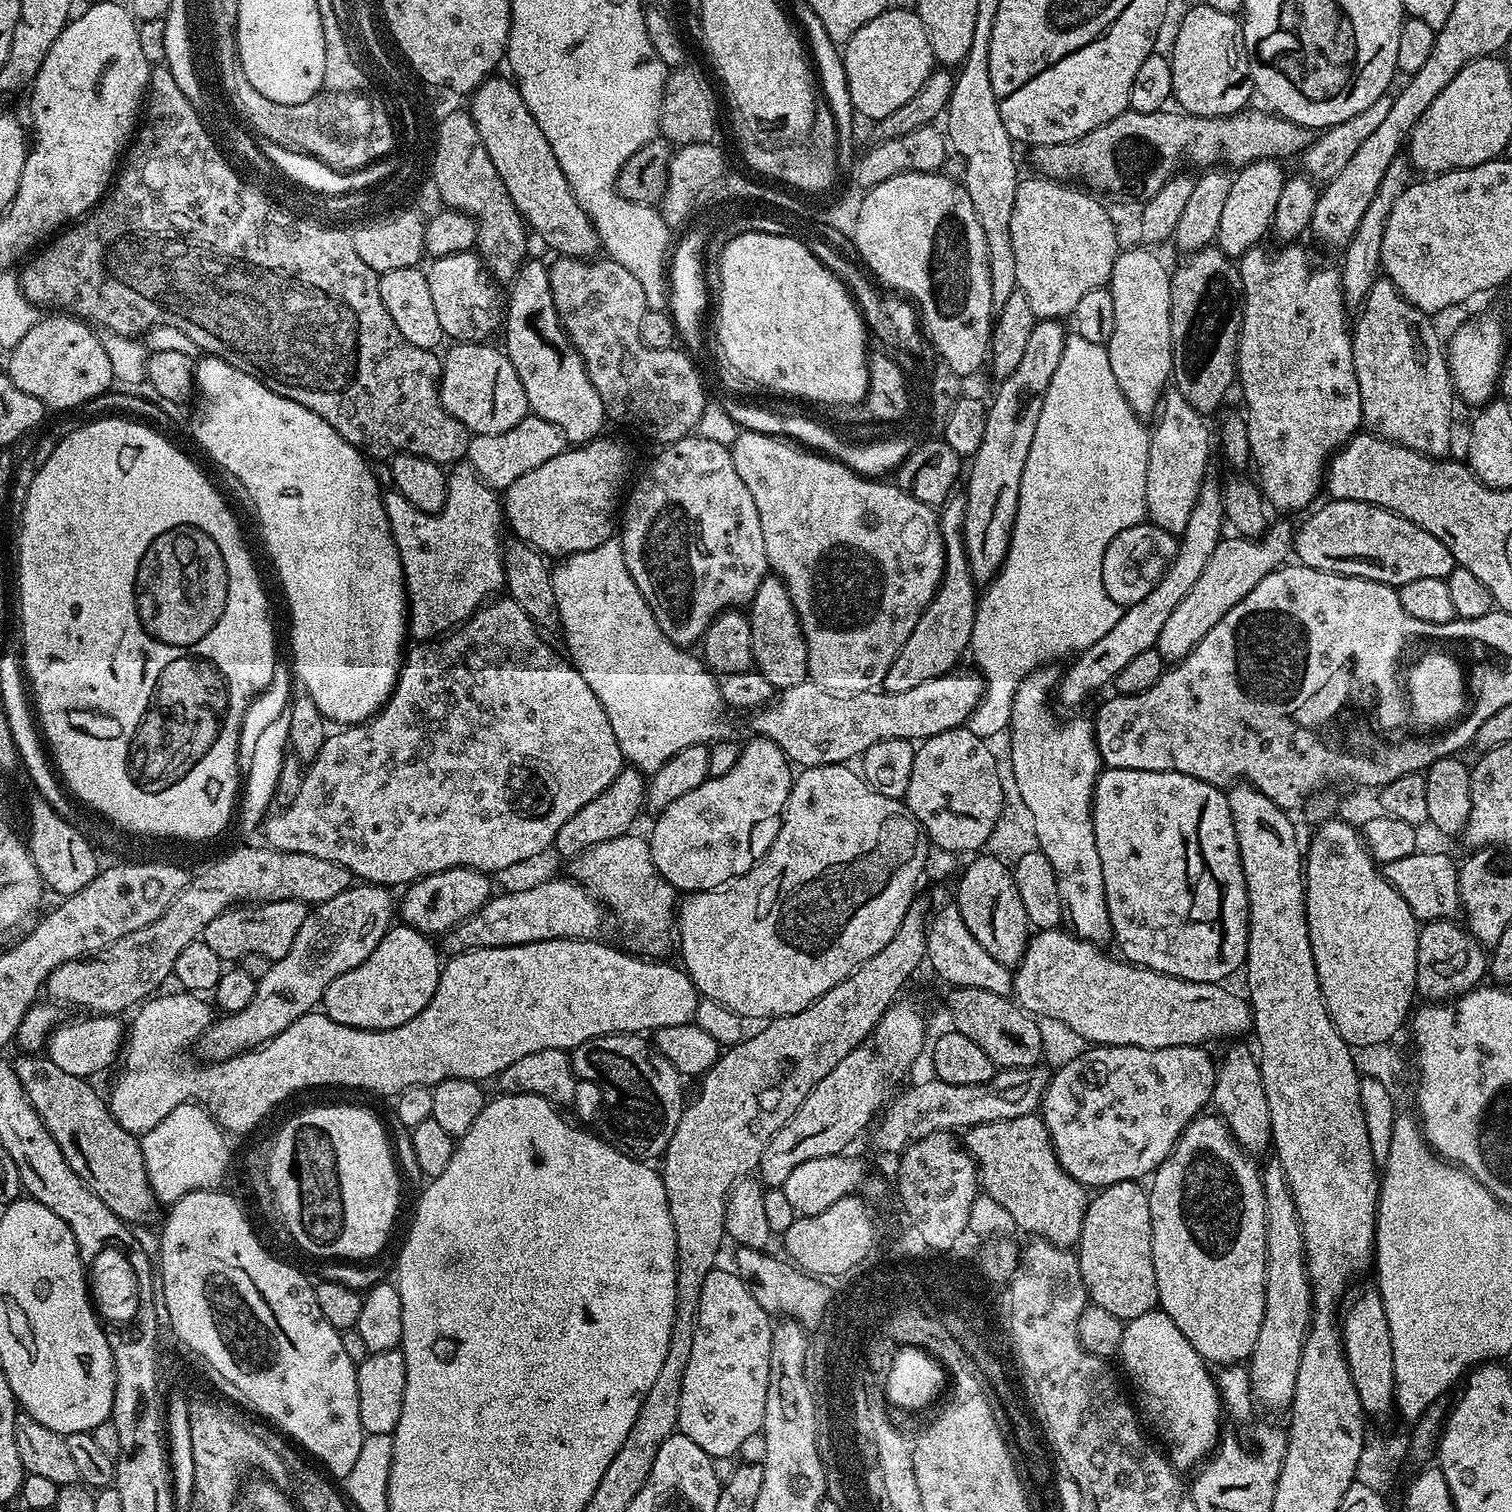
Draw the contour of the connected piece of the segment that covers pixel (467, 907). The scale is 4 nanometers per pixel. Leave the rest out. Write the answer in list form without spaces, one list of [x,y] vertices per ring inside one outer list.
[[[451,868],[445,872],[424,876],[403,889],[404,897],[399,897],[398,900],[399,919],[408,927],[417,928],[425,934],[433,934],[432,932],[447,934],[458,927],[466,918],[474,915],[487,900],[492,899],[494,889],[492,889],[492,884],[488,880],[491,880],[489,873],[479,872],[477,868]]]

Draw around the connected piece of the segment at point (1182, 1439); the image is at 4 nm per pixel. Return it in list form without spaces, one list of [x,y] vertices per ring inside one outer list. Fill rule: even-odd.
[[[1159,1310],[1147,1312],[1125,1323],[1118,1360],[1124,1363],[1124,1368],[1132,1379],[1132,1388],[1136,1391],[1134,1404],[1143,1423],[1156,1431],[1155,1439],[1166,1449],[1172,1467],[1177,1470],[1195,1469],[1215,1449],[1222,1427],[1220,1389],[1216,1386],[1209,1365],[1198,1354],[1198,1350],[1194,1350],[1194,1346],[1186,1342],[1182,1330],[1178,1330],[1170,1317]]]

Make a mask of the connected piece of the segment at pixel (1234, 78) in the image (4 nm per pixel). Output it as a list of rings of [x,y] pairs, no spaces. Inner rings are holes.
[[[1202,2],[1185,14],[1176,28],[1176,37],[1172,40],[1172,73],[1174,86],[1172,100],[1189,116],[1232,116],[1235,112],[1243,112],[1249,107],[1248,99],[1254,96],[1252,71],[1248,61],[1248,51],[1244,45],[1244,25],[1231,12],[1214,10],[1214,6],[1206,6]]]

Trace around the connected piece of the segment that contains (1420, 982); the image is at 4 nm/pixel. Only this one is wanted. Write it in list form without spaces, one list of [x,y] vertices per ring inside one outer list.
[[[1455,919],[1429,920],[1420,928],[1416,959],[1416,990],[1424,1002],[1451,1002],[1481,987],[1480,980],[1490,968],[1485,945],[1472,937],[1467,927],[1456,925]]]

